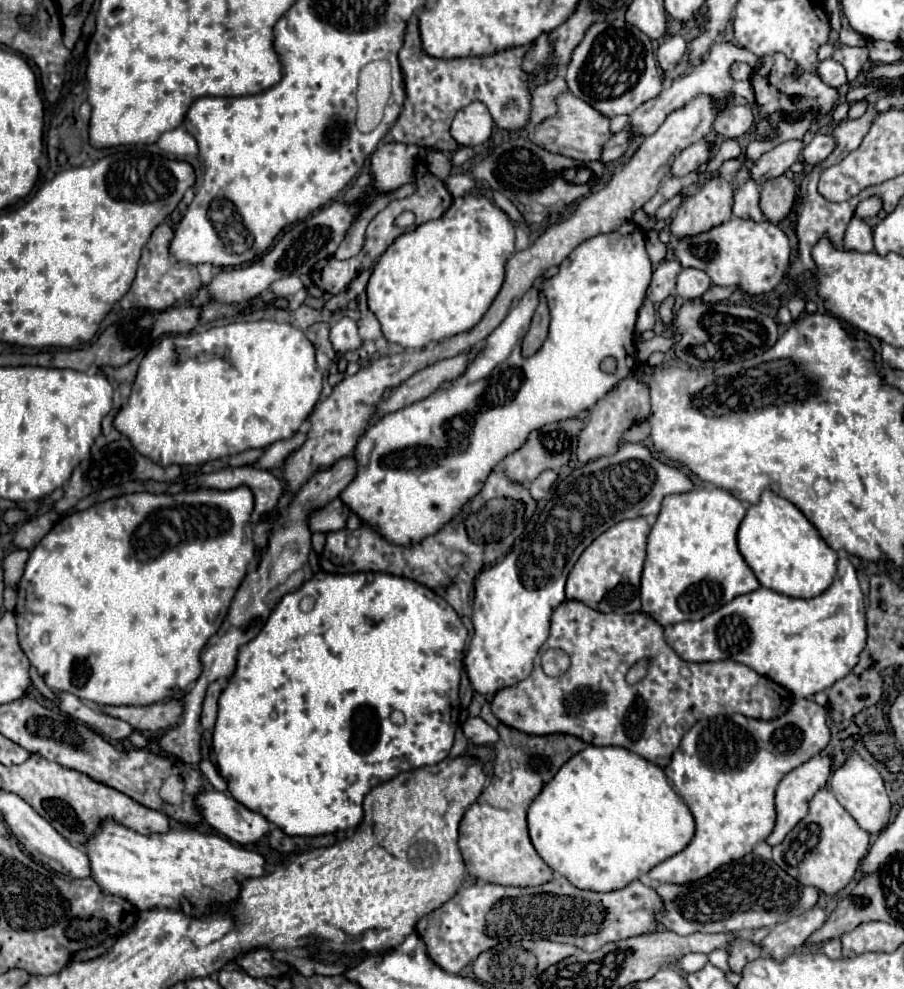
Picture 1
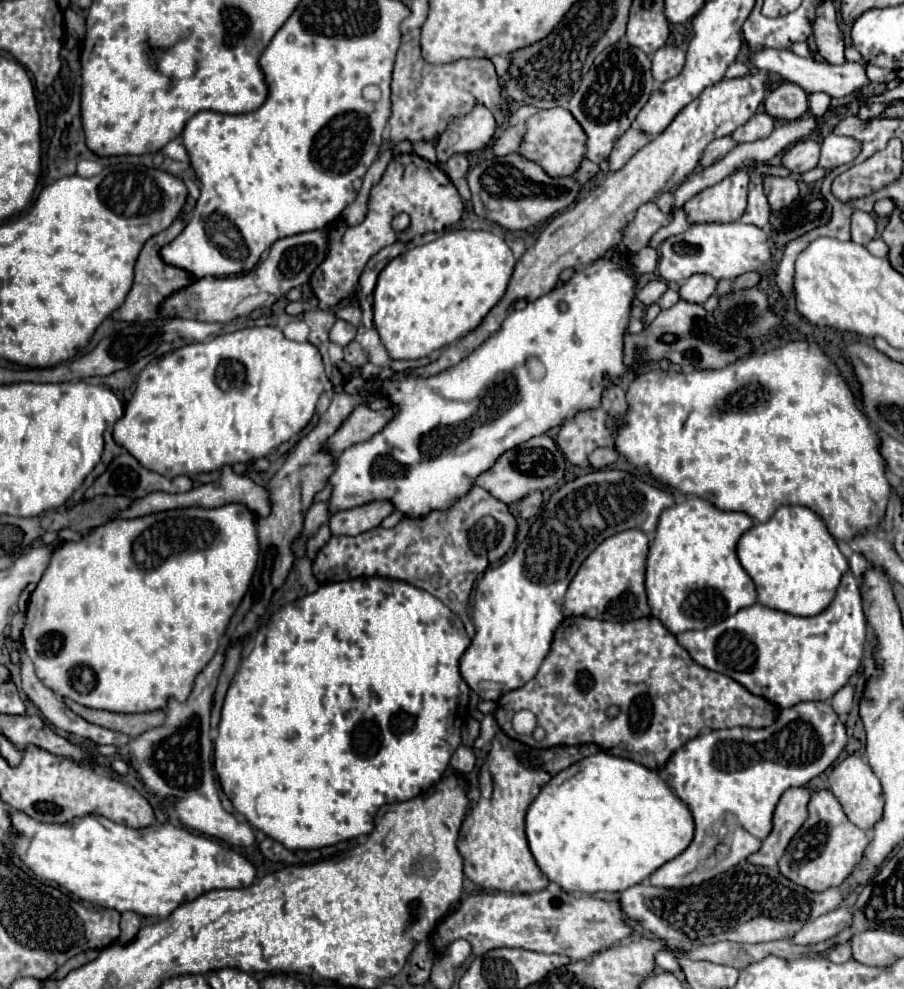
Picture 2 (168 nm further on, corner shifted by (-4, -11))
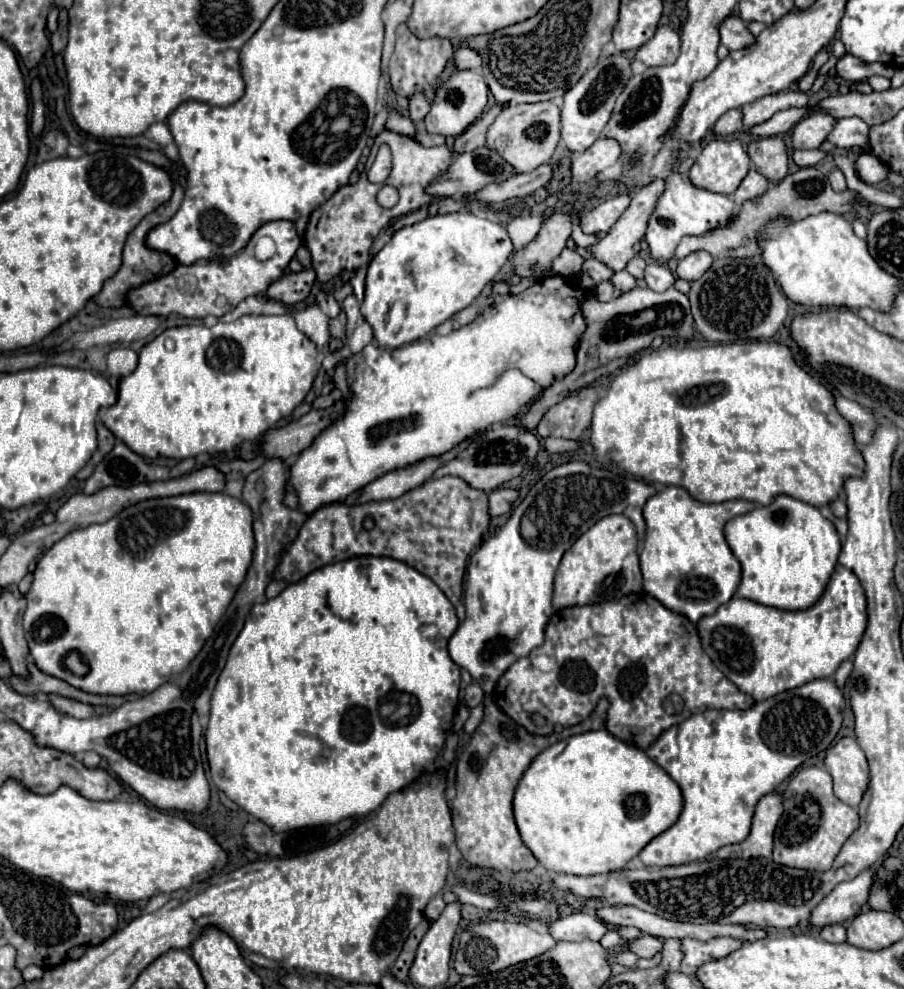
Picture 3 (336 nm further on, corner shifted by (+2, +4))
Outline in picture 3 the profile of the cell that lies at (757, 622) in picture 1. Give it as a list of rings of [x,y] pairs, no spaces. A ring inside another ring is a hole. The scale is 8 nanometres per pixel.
[[[837,564],[827,590],[811,608],[781,610],[733,596],[729,602],[721,604],[715,614],[703,616],[697,622],[697,632],[713,664],[717,664],[717,668],[721,668],[721,672],[729,680],[733,680],[733,684],[737,684],[743,692],[751,694],[755,700],[767,700],[779,692],[793,690],[811,680],[831,678],[839,664],[853,656],[857,644],[861,642],[861,632],[865,632],[865,594],[857,576]]]

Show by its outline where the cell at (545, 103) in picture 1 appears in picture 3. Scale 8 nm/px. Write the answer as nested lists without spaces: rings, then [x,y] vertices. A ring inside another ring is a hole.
[[[499,104],[493,106],[491,110],[487,110],[475,124],[471,124],[461,136],[457,136],[453,150],[463,154],[463,152],[471,152],[471,150],[477,150],[477,148],[485,146],[487,130],[493,124],[493,120],[501,114],[501,110],[503,110],[503,106],[499,106]]]

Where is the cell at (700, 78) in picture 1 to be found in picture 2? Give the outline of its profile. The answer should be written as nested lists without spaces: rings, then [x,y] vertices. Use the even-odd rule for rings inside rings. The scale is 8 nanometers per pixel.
[[[631,127],[629,131],[623,133],[623,137],[615,143],[611,155],[607,157],[609,161],[609,171],[617,171],[621,169],[641,147],[645,147],[649,143],[649,137],[643,135],[639,129]]]

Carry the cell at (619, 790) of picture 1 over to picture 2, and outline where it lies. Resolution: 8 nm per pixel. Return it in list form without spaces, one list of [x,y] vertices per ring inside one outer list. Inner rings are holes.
[[[603,751],[559,771],[541,787],[525,815],[529,849],[539,869],[563,891],[583,893],[617,893],[641,883],[651,871],[657,871],[663,863],[683,853],[693,839],[693,831],[695,825],[691,811],[663,783],[657,771]]]

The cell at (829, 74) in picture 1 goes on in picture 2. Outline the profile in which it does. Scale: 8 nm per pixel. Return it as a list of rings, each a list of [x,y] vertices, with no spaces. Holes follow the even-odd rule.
[[[761,47],[761,49],[751,49],[747,53],[749,61],[753,67],[757,67],[759,71],[767,71],[767,73],[777,73],[781,77],[785,77],[791,83],[797,83],[801,89],[805,89],[807,93],[815,93],[815,91],[823,91],[831,97],[845,97],[851,95],[855,91],[861,91],[863,87],[867,87],[871,81],[867,79],[865,73],[865,63],[841,63],[841,65],[831,65],[831,63],[819,63],[813,59],[803,59],[791,51],[785,49],[771,49],[771,47]]]

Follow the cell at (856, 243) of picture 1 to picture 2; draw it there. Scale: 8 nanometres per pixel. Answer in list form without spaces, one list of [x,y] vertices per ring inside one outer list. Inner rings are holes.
[[[865,211],[851,213],[851,241],[867,245],[875,237],[875,215]]]

